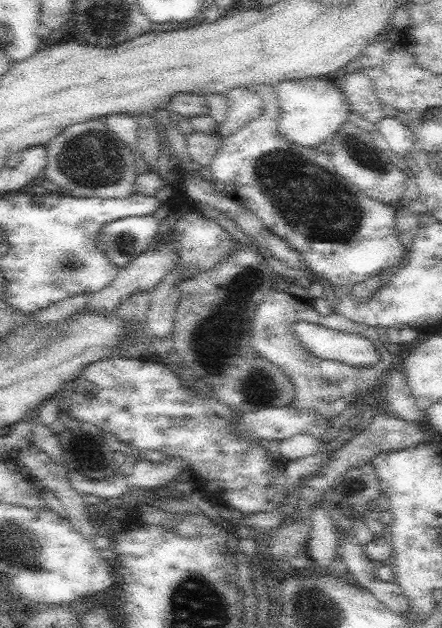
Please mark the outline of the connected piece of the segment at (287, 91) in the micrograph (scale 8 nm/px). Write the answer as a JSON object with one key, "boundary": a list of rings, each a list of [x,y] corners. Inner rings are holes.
{"boundary":[[[321,76],[318,78],[282,81],[275,87],[281,106],[277,129],[281,137],[306,148],[316,148],[347,123],[351,107],[346,100],[342,85],[336,77]]]}

